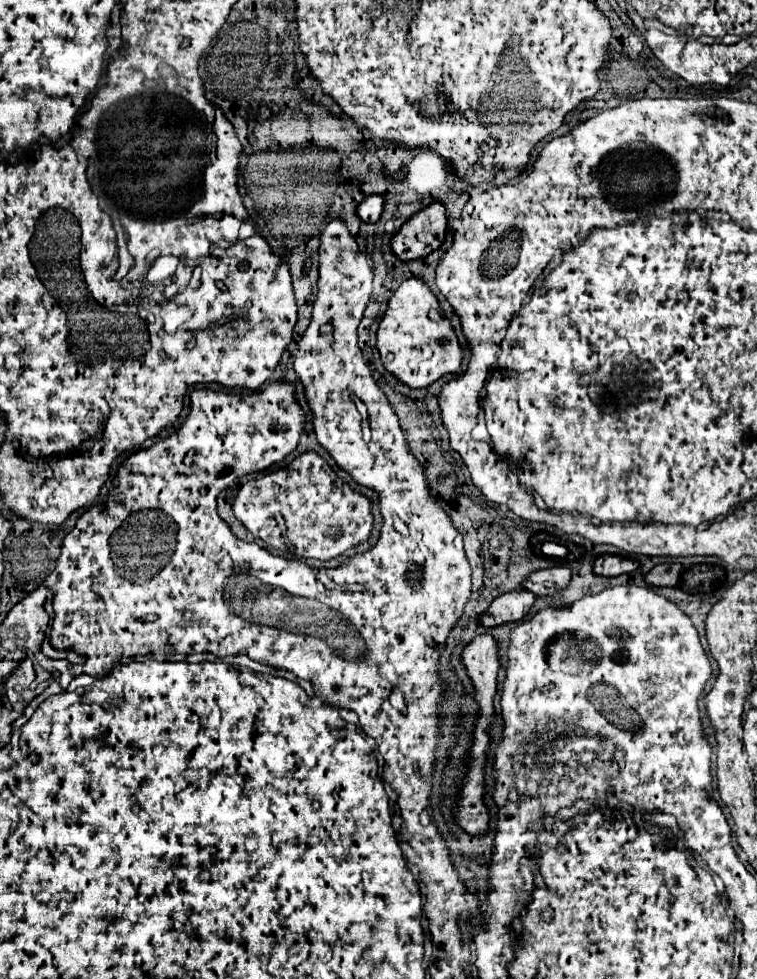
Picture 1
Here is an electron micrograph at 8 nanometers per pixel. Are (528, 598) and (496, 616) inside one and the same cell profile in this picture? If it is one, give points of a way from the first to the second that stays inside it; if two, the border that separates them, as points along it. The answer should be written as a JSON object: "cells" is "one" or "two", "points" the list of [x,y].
{"cells":"one","points":[[509,602]]}

